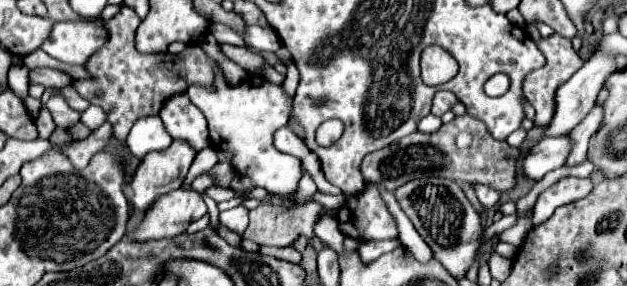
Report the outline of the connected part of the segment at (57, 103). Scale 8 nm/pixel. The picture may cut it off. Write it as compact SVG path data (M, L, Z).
M57 95L57 97L51 97L45 105L47 105L53 121L55 121L59 127L69 129L69 127L73 127L75 123L79 123L79 115L81 115L81 113L75 111L75 109L71 109L71 107L65 103L63 97L59 97L59 95Z

